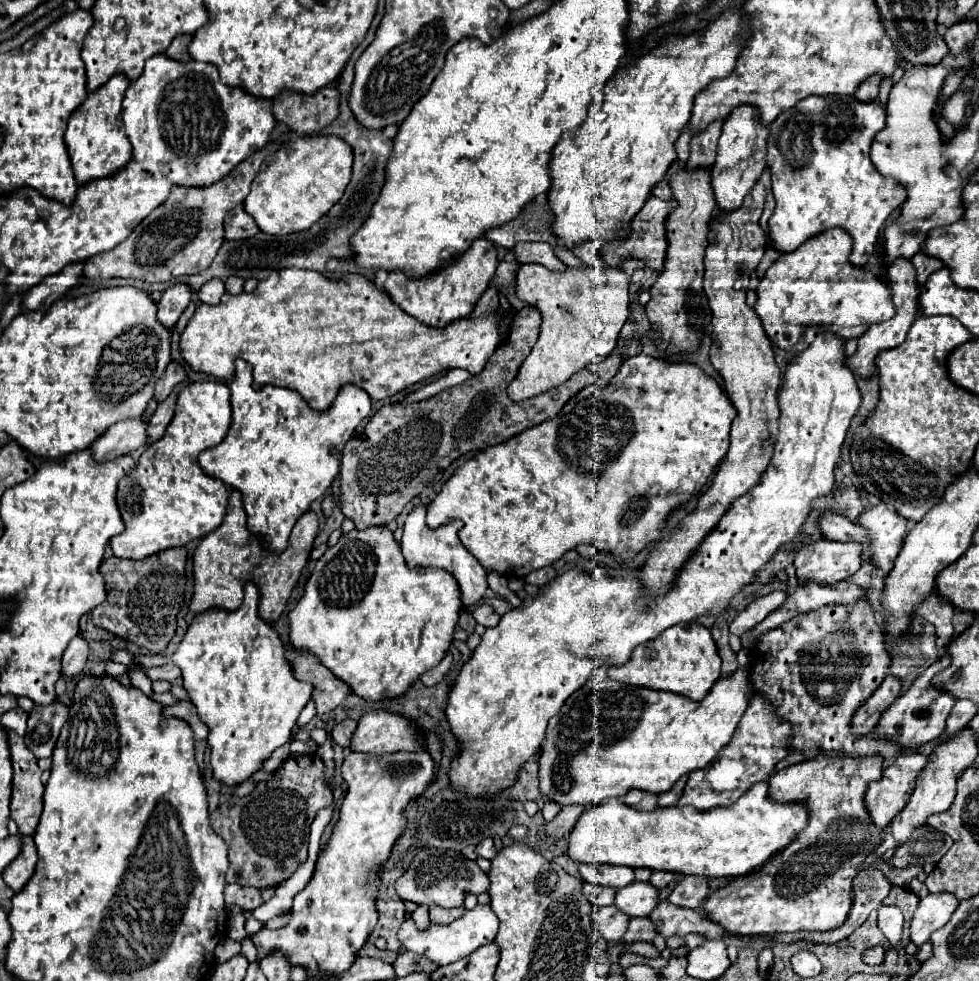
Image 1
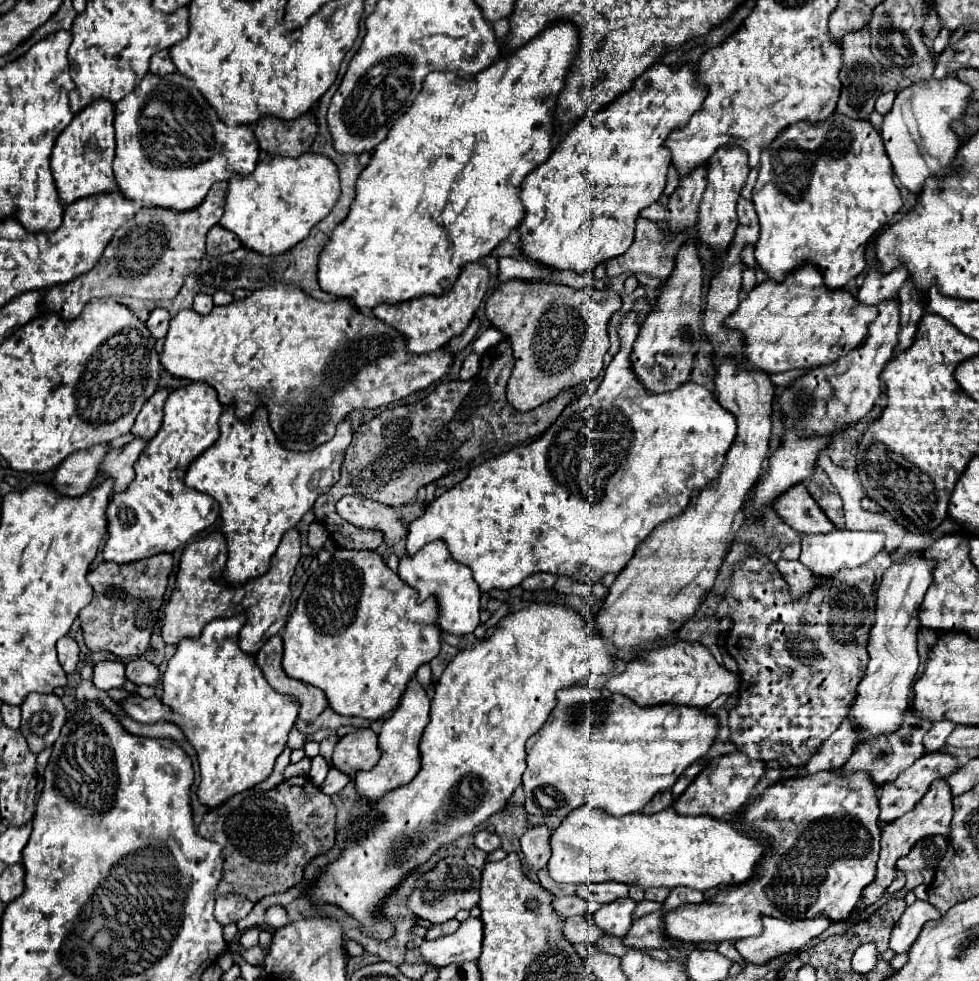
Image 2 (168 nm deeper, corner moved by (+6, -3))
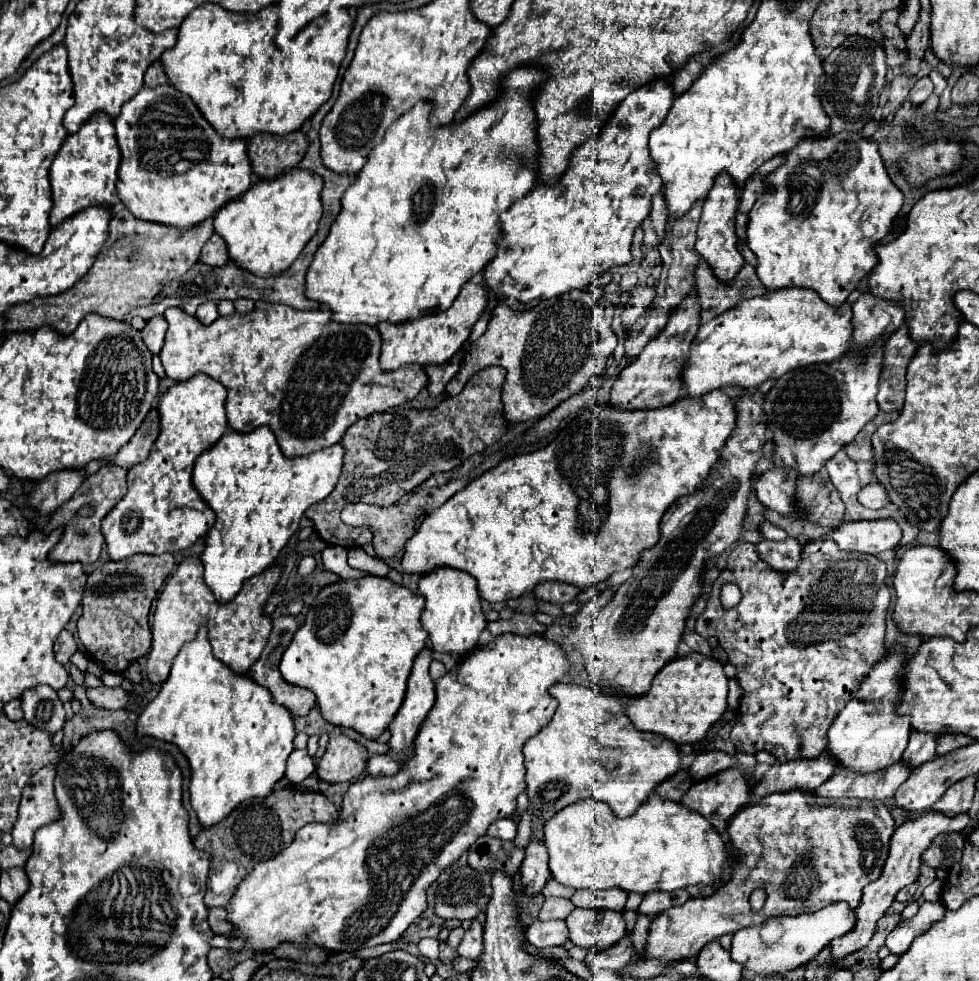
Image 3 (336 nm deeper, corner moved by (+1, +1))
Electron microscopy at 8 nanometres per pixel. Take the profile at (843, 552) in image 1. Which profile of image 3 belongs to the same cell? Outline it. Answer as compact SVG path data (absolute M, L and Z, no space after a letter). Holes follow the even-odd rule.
M895 519L841 523L837 529L823 535L823 539L835 541L843 551L877 555L881 551L897 547L901 541L901 529Z

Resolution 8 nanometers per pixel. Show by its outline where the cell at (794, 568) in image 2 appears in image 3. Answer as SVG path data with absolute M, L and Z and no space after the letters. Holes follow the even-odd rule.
M789 537L785 541L769 541L763 539L757 543L759 555L763 561L767 561L773 569L781 569L785 573L791 573L799 567L801 561L801 547L797 539Z

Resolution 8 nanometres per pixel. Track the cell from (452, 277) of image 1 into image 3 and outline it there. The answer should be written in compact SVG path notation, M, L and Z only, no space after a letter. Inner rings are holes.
M467 281L453 301L453 305L445 311L435 311L417 319L411 319L407 323L391 325L391 323L379 323L379 333L383 337L383 347L381 347L381 367L385 371L393 371L399 367L405 367L409 363L419 363L419 365L429 365L429 363L445 363L451 359L469 339L471 327L475 321L483 315L487 307L487 295L485 295L485 285L483 283L473 283Z

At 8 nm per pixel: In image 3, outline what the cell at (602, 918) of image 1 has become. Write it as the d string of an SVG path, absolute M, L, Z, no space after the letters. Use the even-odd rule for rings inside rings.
M535 921L527 929L527 941L539 949L565 945L567 923L563 921Z

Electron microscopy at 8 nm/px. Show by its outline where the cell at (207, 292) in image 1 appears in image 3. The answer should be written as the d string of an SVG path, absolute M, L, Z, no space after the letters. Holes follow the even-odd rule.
M205 301L203 305L199 305L199 309L197 309L195 315L197 315L199 321L203 321L203 325L213 323L213 321L219 317L219 313L217 313L217 303L215 303L215 301Z

